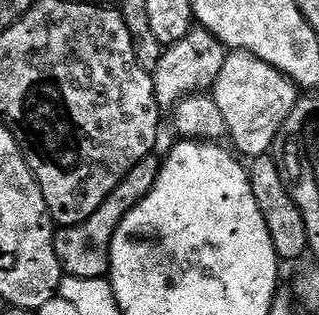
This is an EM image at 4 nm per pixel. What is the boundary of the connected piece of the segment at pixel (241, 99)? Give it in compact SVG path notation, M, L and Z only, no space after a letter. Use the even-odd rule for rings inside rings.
M233 52L226 57L211 96L215 104L219 104L219 112L223 112L229 129L228 141L234 142L232 145L238 155L252 160L264 158L274 149L287 116L299 101L299 90L286 74L271 68L271 64L250 54Z

